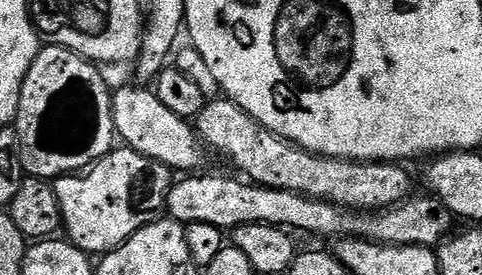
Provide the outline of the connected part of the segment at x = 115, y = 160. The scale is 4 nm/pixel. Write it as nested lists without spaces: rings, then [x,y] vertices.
[[[125,146],[115,147],[81,174],[57,177],[53,181],[54,193],[60,202],[62,228],[69,243],[87,254],[113,252],[145,224],[154,223],[166,207],[171,183],[171,169]]]

